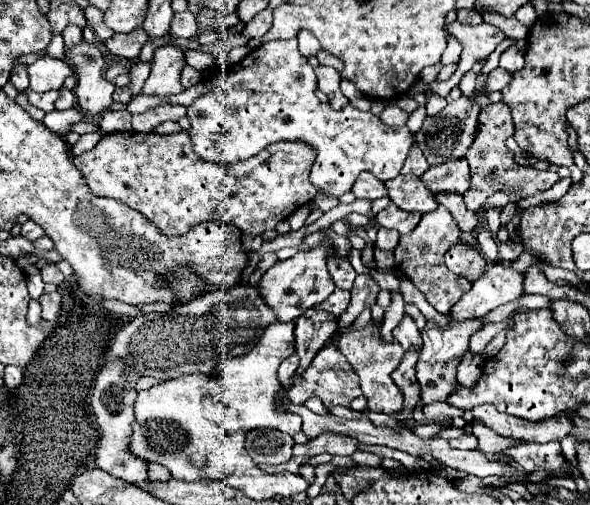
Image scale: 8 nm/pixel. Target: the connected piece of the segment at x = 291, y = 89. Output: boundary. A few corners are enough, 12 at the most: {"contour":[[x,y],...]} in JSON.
{"contour":[[297,39],[213,73],[193,153],[235,163],[303,141],[319,193],[399,175],[413,137],[315,95]]}

